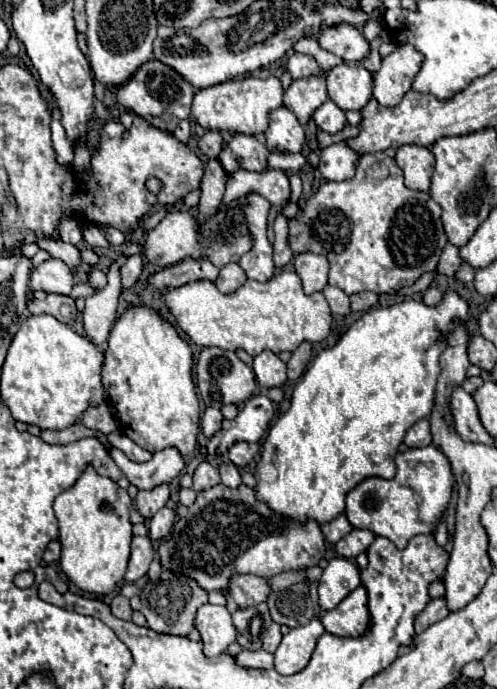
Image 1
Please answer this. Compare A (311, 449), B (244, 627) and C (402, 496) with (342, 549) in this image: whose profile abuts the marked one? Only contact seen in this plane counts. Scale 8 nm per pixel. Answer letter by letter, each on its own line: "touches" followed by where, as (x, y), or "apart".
A: apart
B: apart
C: touches (365, 529)

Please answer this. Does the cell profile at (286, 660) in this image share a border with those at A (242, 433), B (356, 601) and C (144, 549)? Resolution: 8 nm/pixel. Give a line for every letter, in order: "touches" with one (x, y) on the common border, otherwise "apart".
A: apart
B: touches (321, 624)
C: apart

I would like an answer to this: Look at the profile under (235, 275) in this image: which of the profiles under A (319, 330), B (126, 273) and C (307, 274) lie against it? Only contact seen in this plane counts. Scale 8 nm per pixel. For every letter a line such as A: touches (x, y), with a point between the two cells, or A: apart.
A: touches (232, 292)
B: apart
C: apart

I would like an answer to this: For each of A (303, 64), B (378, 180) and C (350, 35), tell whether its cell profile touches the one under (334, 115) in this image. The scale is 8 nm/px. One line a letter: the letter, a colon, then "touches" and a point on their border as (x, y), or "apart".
A: apart
B: apart
C: apart

